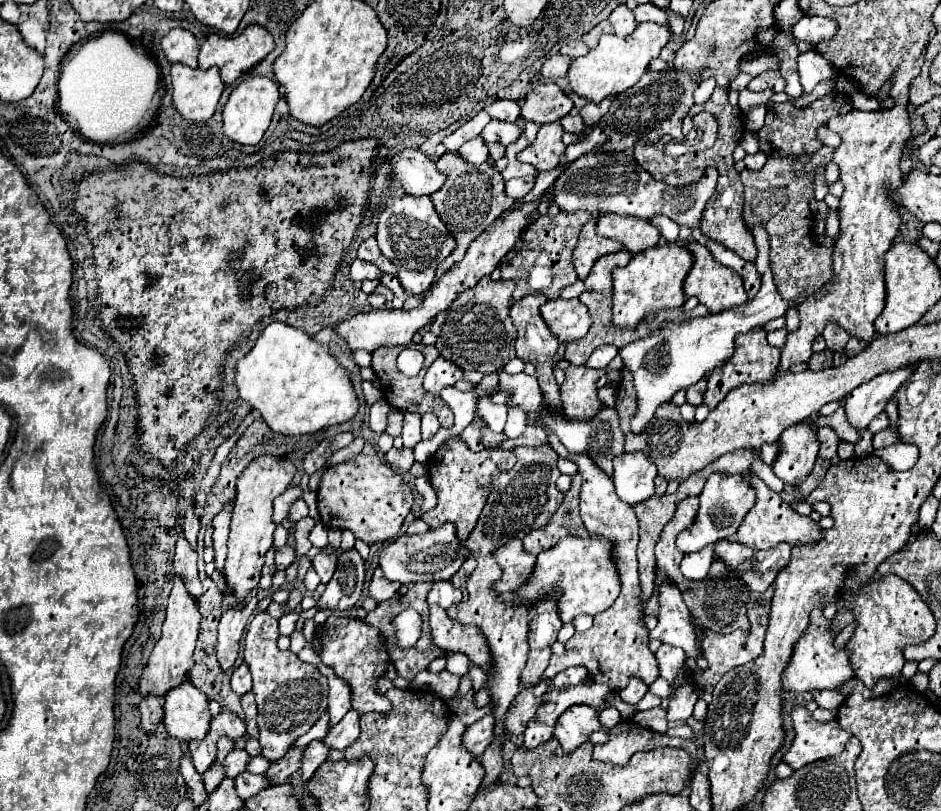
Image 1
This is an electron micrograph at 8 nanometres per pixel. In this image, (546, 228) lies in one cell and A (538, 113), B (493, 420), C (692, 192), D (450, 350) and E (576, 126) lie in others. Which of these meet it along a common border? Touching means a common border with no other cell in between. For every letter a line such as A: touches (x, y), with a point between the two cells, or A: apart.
A: apart
B: apart
C: touches (578, 211)
D: touches (514, 288)
E: apart

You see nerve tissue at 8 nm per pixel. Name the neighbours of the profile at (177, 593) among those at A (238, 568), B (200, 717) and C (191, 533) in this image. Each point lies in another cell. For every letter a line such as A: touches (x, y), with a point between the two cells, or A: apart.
A: apart
B: touches (175, 686)
C: apart

